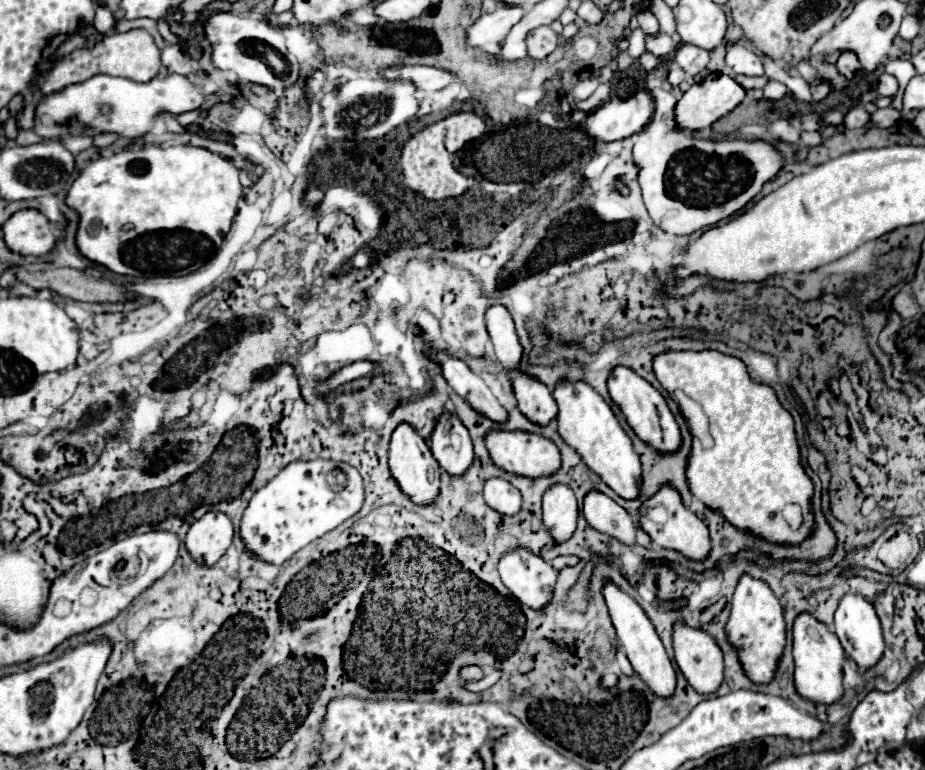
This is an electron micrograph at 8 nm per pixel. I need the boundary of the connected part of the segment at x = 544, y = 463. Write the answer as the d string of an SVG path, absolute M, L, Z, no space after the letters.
M489 430L485 436L485 442L493 462L499 468L513 474L537 478L537 476L547 476L549 472L555 472L561 466L561 456L555 442L541 434L533 434L525 430Z

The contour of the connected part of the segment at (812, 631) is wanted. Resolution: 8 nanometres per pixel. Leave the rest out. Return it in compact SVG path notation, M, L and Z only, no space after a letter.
M801 612L793 622L793 656L795 656L795 686L797 692L819 704L833 704L843 696L841 686L841 662L845 652L837 636L829 630L827 624L813 618L809 612Z

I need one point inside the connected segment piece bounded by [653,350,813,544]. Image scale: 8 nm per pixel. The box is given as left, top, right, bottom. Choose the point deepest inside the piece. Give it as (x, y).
(753, 470)

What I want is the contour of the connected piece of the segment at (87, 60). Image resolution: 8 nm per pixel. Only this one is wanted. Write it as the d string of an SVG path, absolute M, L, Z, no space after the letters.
M143 30L115 32L111 36L103 36L93 48L77 48L71 54L59 58L55 66L49 70L45 82L39 86L37 100L41 100L43 96L61 92L71 84L81 84L97 74L123 76L133 82L149 82L159 74L159 68L161 68L161 52L147 32Z

